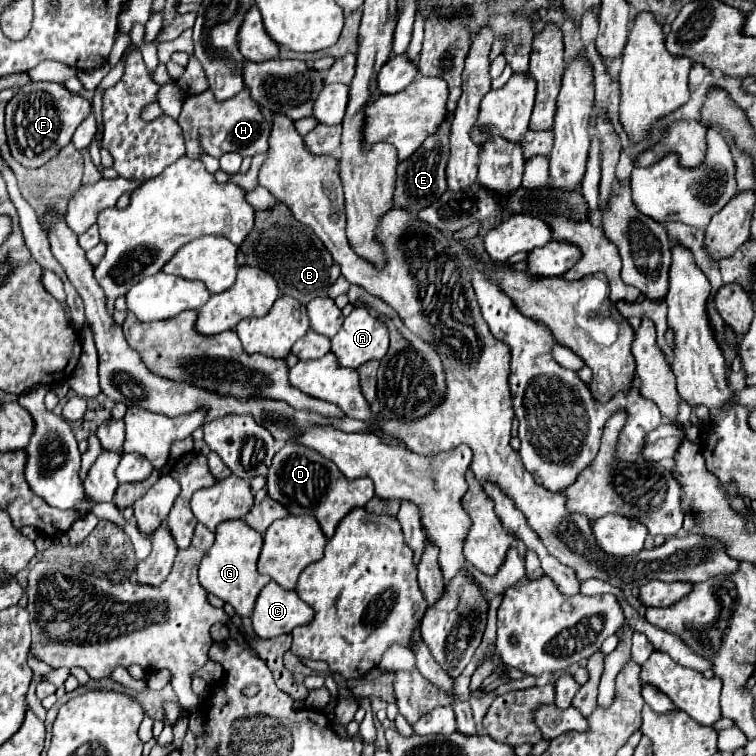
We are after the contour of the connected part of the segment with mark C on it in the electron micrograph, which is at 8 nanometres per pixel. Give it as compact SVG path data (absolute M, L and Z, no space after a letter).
M269 581L257 597L251 621L257 637L271 639L309 623L313 615L311 605L301 601L295 591L281 589L275 581Z

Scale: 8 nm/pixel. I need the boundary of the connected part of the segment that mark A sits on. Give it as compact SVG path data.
M355 307L343 321L341 331L331 339L331 353L337 357L337 363L347 369L357 369L371 359L383 359L387 349L387 327L373 319L365 307Z

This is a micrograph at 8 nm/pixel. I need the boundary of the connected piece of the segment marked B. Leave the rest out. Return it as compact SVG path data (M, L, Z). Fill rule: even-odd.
M277 201L273 209L255 211L255 225L237 251L237 265L267 271L277 281L279 291L301 301L301 305L307 305L315 297L325 297L327 289L341 275L339 265L333 261L319 237L311 229L303 227L283 201Z

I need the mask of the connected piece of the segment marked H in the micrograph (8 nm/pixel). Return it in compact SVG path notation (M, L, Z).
M243 89L241 93L237 93L237 97L231 97L227 101L215 101L211 91L203 91L199 95L187 93L179 115L179 125L185 135L189 159L199 159L201 153L207 153L217 159L223 153L239 153L241 157L253 157L269 149L267 141L271 127L265 121L259 105L251 99L249 89Z

